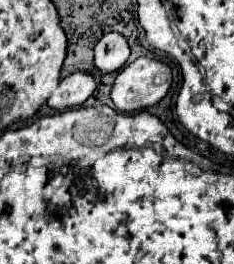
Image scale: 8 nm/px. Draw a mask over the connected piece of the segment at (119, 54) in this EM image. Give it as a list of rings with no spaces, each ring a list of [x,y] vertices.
[[[107,33],[95,45],[95,59],[93,65],[103,73],[119,71],[129,59],[129,45],[123,35]]]

